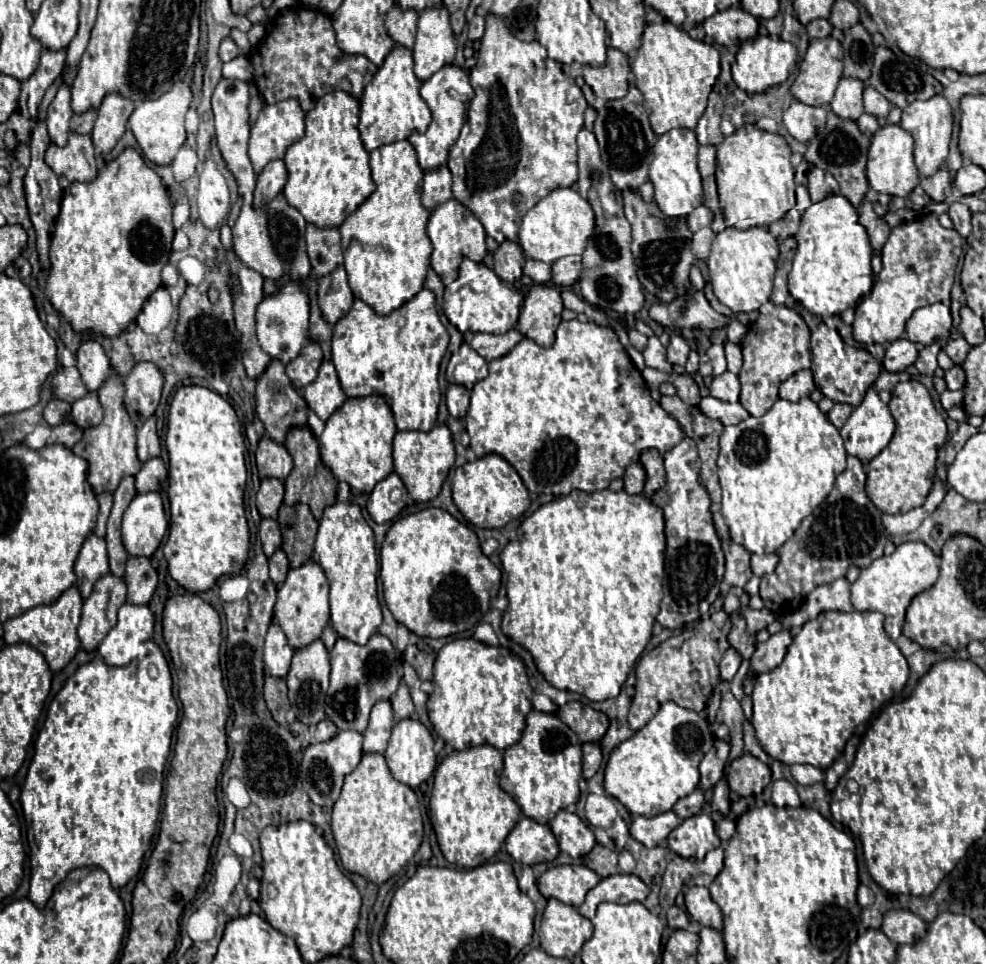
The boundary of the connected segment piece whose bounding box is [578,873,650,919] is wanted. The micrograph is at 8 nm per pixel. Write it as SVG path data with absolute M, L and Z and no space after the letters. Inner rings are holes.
M610 875L604 877L588 895L586 901L580 905L580 913L588 919L594 917L596 907L604 901L610 903L632 903L632 901L644 901L648 897L648 887L636 877L636 875Z

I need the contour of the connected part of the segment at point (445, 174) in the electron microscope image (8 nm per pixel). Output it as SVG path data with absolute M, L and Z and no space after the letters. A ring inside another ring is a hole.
M440 167L438 171L424 173L422 185L422 205L428 211L434 211L438 205L452 199L452 175L448 167Z

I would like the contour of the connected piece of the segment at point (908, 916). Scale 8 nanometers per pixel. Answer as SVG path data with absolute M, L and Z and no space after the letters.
M888 911L882 923L884 935L894 943L914 943L926 935L926 923L912 911Z

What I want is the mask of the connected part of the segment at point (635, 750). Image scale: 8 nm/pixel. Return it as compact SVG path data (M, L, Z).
M664 703L640 731L612 751L606 765L604 789L632 815L654 817L666 813L678 799L698 789L698 765L710 749L710 741L712 733L704 717L696 711L678 707L676 703Z

